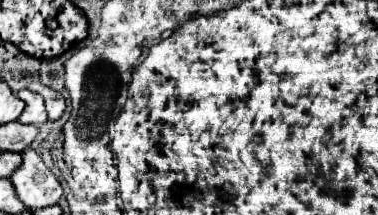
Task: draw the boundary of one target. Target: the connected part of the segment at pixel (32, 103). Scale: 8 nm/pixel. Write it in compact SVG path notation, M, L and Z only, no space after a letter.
M19 90L17 96L25 102L25 110L17 118L17 122L21 122L21 124L41 124L41 122L47 120L45 104L43 104L43 98L39 94L35 94L31 90Z

